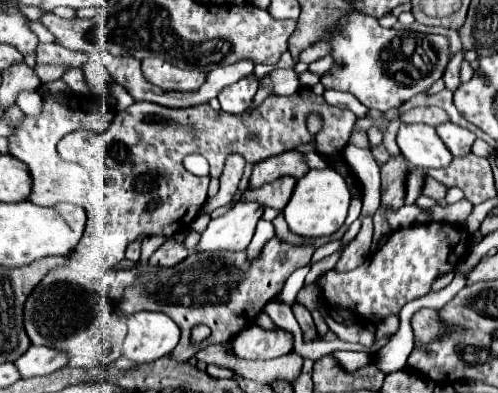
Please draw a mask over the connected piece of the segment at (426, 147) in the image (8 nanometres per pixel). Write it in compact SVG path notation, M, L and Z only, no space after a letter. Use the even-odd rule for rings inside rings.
M401 125L397 145L409 165L419 169L441 169L453 161L451 151L429 125Z

